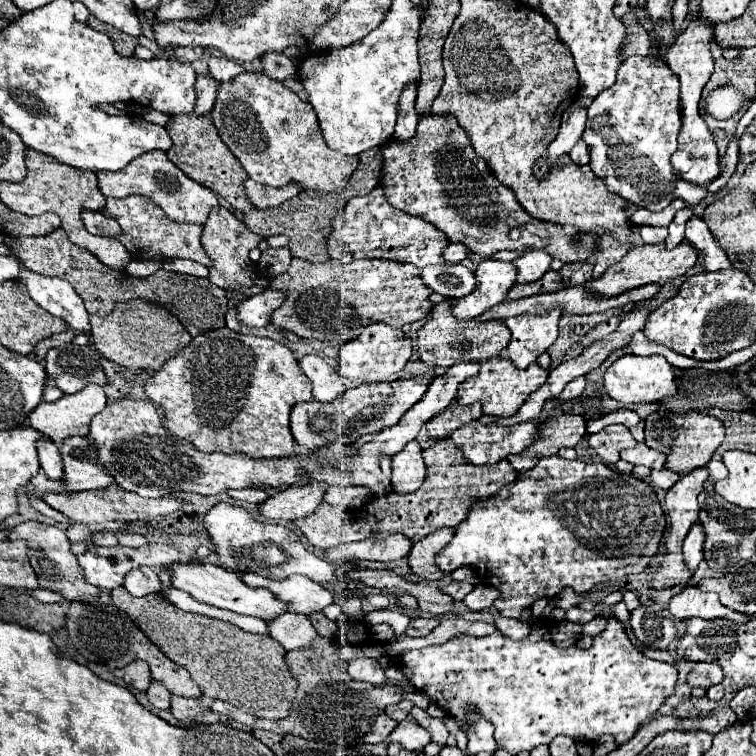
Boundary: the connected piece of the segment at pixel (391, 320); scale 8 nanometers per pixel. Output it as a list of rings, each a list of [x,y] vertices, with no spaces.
[[[294,257],[288,271],[270,279],[270,289],[286,293],[286,301],[272,313],[270,323],[302,339],[316,339],[316,341],[346,343],[350,339],[356,339],[368,323],[376,321],[382,321],[390,327],[404,327],[408,323],[424,319],[428,315],[428,309],[432,307],[428,299],[432,289],[428,289],[420,281],[420,269],[410,263],[398,263],[388,259],[358,259],[348,265],[340,265],[338,261],[310,263],[306,259]]]

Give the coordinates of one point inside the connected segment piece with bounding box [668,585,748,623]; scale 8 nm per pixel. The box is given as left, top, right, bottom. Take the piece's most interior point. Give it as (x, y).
(692, 602)

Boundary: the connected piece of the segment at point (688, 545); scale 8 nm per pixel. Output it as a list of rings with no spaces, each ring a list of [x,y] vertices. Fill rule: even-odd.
[[[694,523],[692,529],[690,529],[690,533],[686,535],[684,547],[682,547],[684,563],[688,565],[690,571],[694,571],[698,567],[698,563],[704,559],[704,555],[702,555],[702,543],[704,543],[704,531],[702,531],[700,523]]]

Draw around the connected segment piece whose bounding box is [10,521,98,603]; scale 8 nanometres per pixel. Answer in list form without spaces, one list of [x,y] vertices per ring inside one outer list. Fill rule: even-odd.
[[[24,521],[24,523],[16,525],[10,531],[10,539],[26,539],[30,543],[28,558],[30,565],[34,567],[34,571],[38,575],[38,581],[40,581],[42,589],[62,593],[66,601],[92,603],[94,599],[98,599],[98,589],[94,585],[84,583],[80,567],[76,563],[76,555],[70,549],[70,541],[60,529],[44,525],[44,523],[38,523],[38,521]]]

